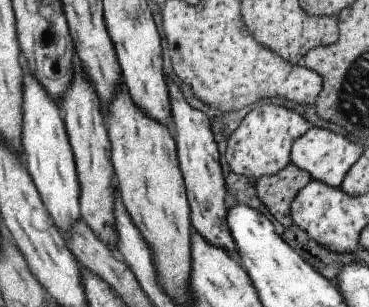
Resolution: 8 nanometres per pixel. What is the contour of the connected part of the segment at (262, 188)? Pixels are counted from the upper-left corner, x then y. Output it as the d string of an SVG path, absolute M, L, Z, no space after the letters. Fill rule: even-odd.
M289 162L277 174L255 180L254 190L270 218L273 216L281 226L291 226L291 201L310 180L310 174Z

